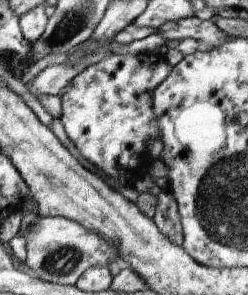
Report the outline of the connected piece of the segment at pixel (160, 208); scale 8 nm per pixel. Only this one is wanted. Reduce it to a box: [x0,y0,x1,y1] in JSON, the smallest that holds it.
[153,189,184,246]

